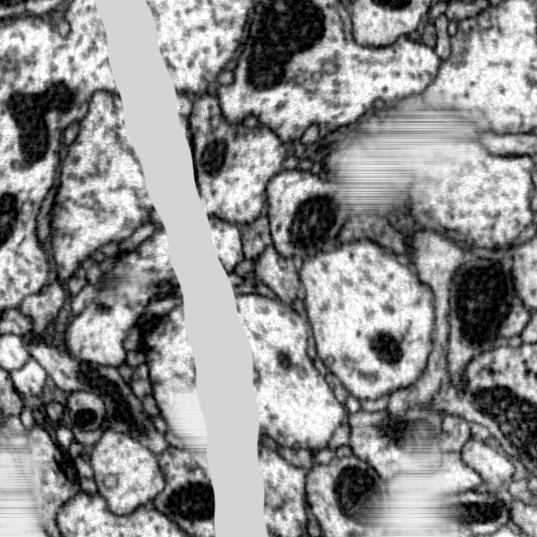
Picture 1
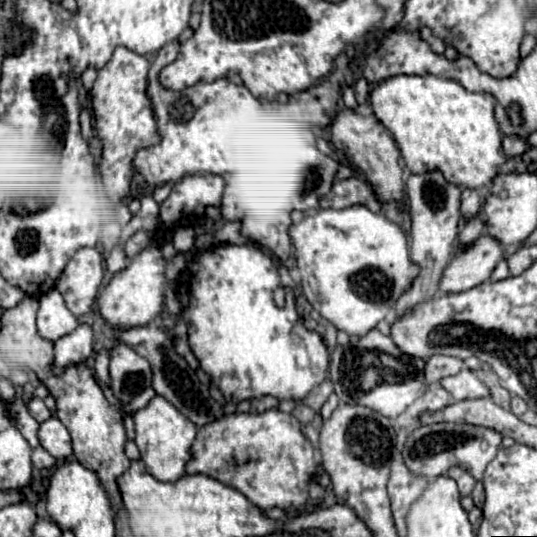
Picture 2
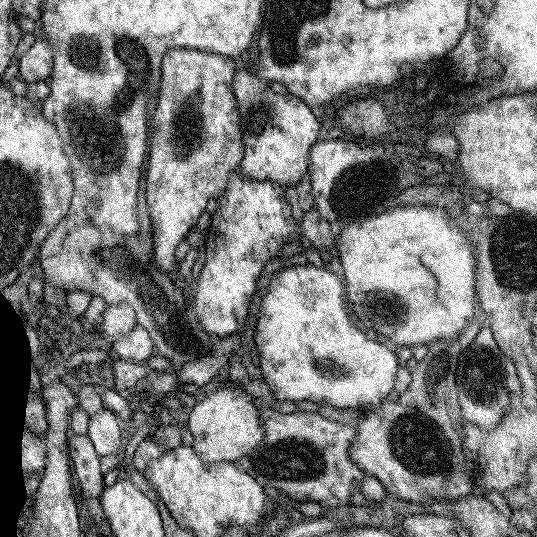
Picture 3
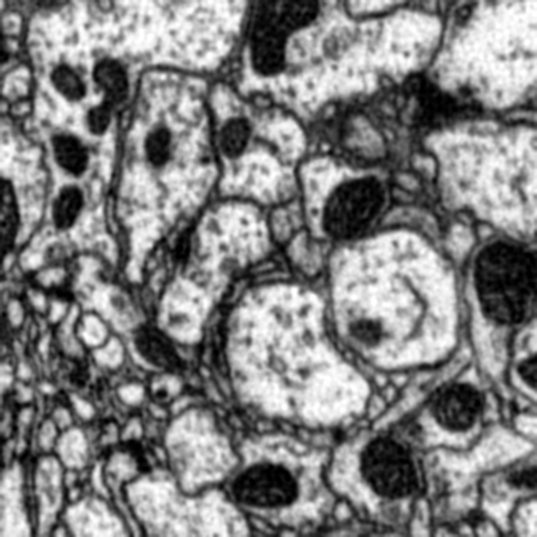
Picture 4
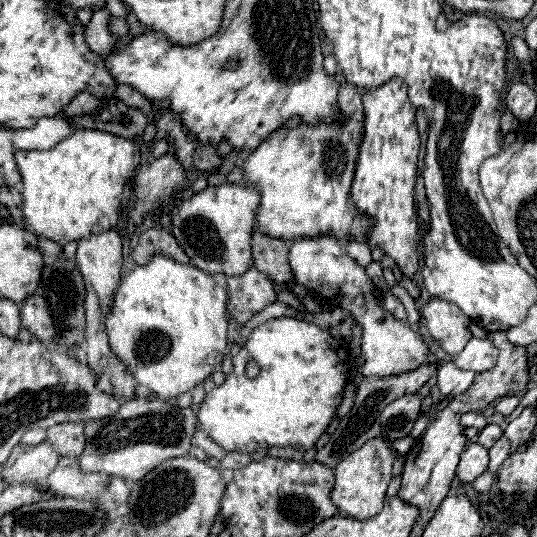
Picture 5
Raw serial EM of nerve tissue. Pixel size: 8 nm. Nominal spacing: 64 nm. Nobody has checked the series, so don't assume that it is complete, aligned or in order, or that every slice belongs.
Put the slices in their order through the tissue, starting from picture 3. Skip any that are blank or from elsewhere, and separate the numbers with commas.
3, 4, 1, 5, 2

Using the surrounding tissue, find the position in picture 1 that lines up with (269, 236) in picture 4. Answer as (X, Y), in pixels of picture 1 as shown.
(245, 249)

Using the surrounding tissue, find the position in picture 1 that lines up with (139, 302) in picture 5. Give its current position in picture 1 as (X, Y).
(394, 301)

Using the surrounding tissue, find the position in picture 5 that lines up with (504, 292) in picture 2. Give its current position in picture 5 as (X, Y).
(21, 356)

